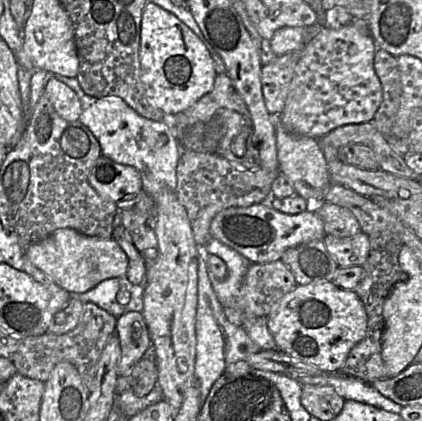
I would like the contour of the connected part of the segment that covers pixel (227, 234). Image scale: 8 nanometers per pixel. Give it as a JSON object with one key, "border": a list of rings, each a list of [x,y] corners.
{"border":[[[266,202],[247,207],[230,207],[213,218],[210,232],[213,238],[235,249],[252,263],[273,262],[280,260],[283,253],[291,247],[312,240],[323,240],[326,234],[316,206],[309,206],[298,214],[283,213]]]}

